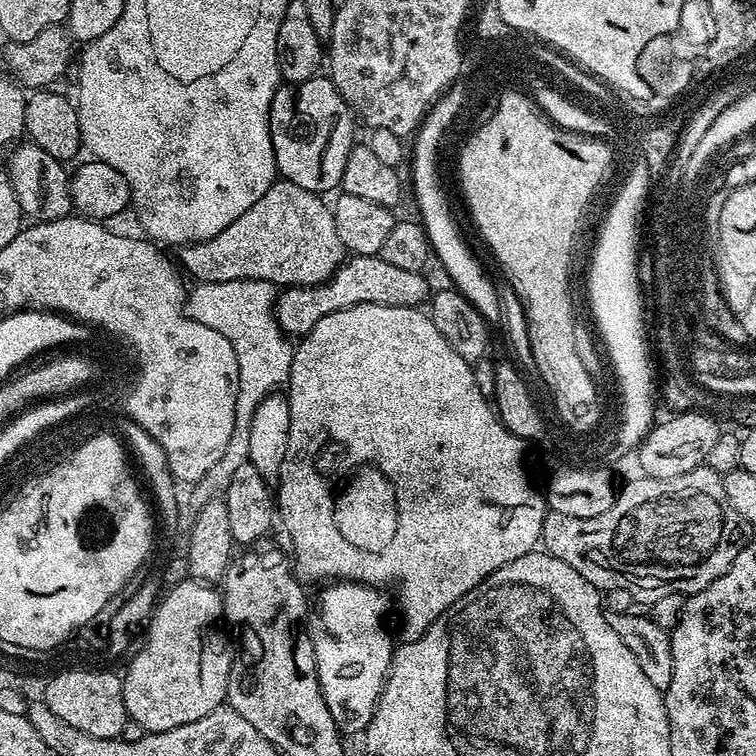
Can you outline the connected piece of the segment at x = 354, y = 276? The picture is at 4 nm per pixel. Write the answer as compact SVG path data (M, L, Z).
M349 255L344 263L336 269L336 273L325 284L315 284L313 288L285 287L276 298L276 319L280 322L280 331L292 338L305 336L321 318L326 318L334 310L342 310L359 304L373 304L374 306L402 306L403 308L420 308L430 300L427 275L424 272L411 272L393 266L381 256L354 256Z

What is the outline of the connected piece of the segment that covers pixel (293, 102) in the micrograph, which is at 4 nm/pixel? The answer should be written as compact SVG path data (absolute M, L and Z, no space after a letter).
M327 75L277 88L270 104L270 142L274 146L277 173L294 182L294 186L302 186L302 190L328 194L331 188L339 189L346 158L354 147L352 120L352 109Z

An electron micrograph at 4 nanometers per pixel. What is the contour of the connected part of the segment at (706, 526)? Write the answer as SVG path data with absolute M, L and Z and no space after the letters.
M701 466L686 474L678 474L678 478L644 476L639 479L630 481L625 488L621 487L617 491L616 501L612 503L610 510L606 510L606 514L598 514L594 518L570 518L570 514L558 514L551 510L545 511L544 525L540 535L543 551L550 553L554 558L562 558L562 562L567 562L569 566L574 566L574 570L578 570L578 574L582 574L582 578L586 578L586 582L593 584L601 593L610 590L626 590L632 596L633 601L640 603L641 600L644 606L652 605L655 600L664 597L666 594L682 594L685 598L690 597L698 590L710 586L710 582L714 582L714 578L722 578L722 574L726 574L726 570L730 570L734 558L738 558L746 539L744 520L726 499L724 477L719 476L718 473L706 466Z

